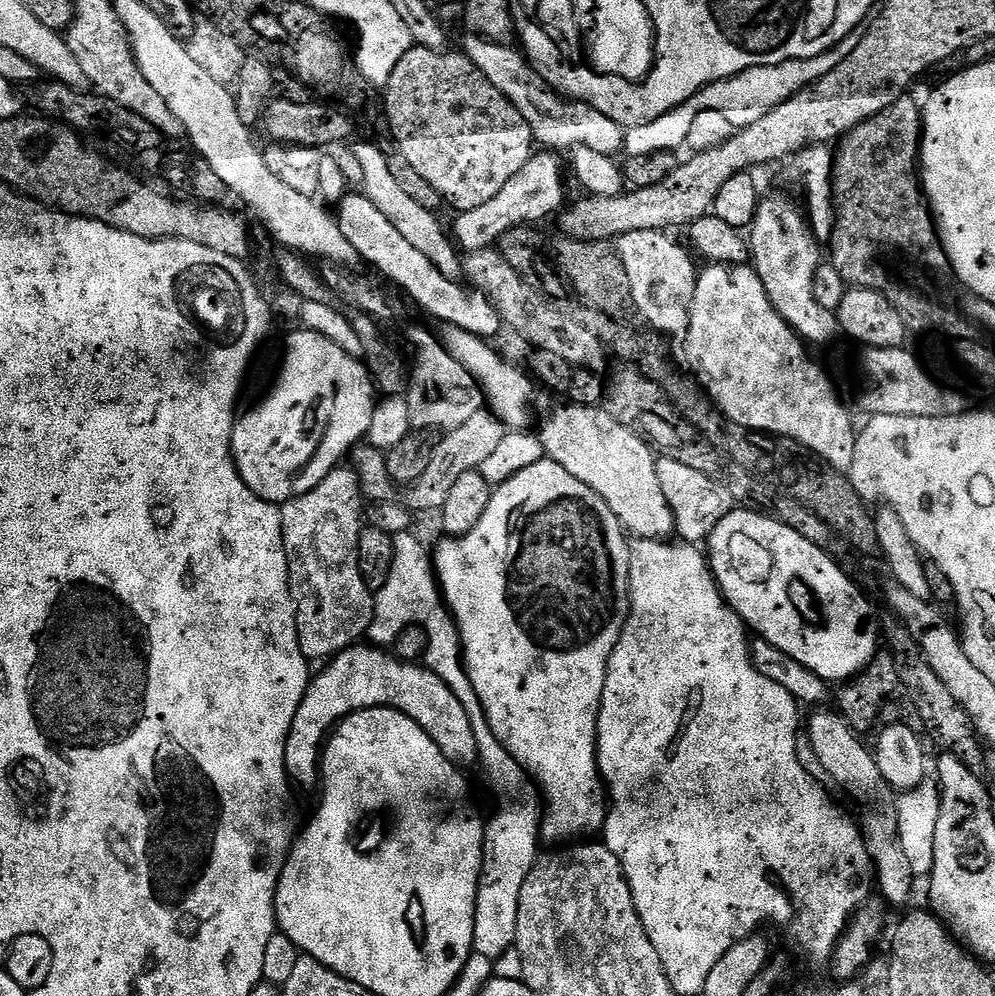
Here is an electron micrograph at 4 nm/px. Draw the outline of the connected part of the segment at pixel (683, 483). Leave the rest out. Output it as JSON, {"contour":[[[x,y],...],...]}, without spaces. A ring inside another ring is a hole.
{"contour":[[[659,457],[656,469],[662,494],[666,494],[666,502],[676,523],[675,535],[685,544],[703,545],[718,526],[718,522],[722,522],[722,518],[726,518],[726,514],[733,510],[734,501],[730,490],[714,482],[714,478],[706,478],[706,474],[698,474],[698,470],[690,470],[690,466],[674,462],[674,458]]]}

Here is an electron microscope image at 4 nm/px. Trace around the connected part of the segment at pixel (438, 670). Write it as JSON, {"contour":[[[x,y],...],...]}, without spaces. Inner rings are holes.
{"contour":[[[409,530],[392,537],[392,573],[386,586],[382,586],[382,590],[375,593],[376,611],[367,635],[372,636],[373,645],[388,646],[405,626],[424,628],[428,635],[428,652],[424,655],[423,663],[434,674],[438,674],[438,678],[442,678],[446,686],[450,686],[454,698],[462,702],[466,718],[470,718],[470,726],[474,730],[477,770],[479,769],[485,786],[498,795],[499,804],[498,812],[486,824],[485,864],[480,876],[480,893],[476,899],[472,947],[477,957],[485,956],[488,960],[496,960],[501,956],[494,966],[493,975],[497,979],[521,980],[524,976],[522,958],[514,949],[518,902],[522,886],[540,857],[538,844],[542,842],[542,806],[537,797],[535,799],[528,796],[528,790],[522,782],[526,778],[524,769],[509,754],[504,744],[498,742],[497,736],[486,722],[484,711],[478,702],[478,694],[474,694],[474,686],[470,686],[468,675],[464,672],[460,630],[438,587],[429,549],[428,552],[424,549],[423,542],[414,533],[415,531]]]}

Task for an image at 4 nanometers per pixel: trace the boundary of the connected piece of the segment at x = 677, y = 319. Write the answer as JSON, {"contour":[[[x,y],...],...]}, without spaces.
{"contour":[[[638,230],[615,241],[616,255],[626,270],[631,303],[657,328],[655,331],[683,333],[688,327],[688,313],[696,293],[698,268],[688,257],[689,249],[675,244],[664,232]]]}

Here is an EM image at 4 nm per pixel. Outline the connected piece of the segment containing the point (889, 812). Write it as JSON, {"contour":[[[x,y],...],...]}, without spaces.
{"contour":[[[816,710],[812,717],[807,717],[806,734],[810,738],[810,746],[814,746],[814,754],[818,754],[818,762],[822,762],[822,767],[828,771],[830,778],[834,778],[837,789],[849,792],[862,807],[868,808],[868,817],[862,824],[862,836],[868,840],[868,852],[872,855],[872,860],[876,863],[876,880],[880,883],[880,892],[892,904],[904,904],[908,900],[908,895],[912,892],[912,883],[914,877],[911,872],[909,859],[902,850],[902,842],[899,836],[899,814],[896,812],[897,797],[894,795],[894,789],[887,784],[878,768],[873,749],[863,744],[861,737],[857,735],[847,721],[840,715],[839,711],[824,712],[828,710]]]}

